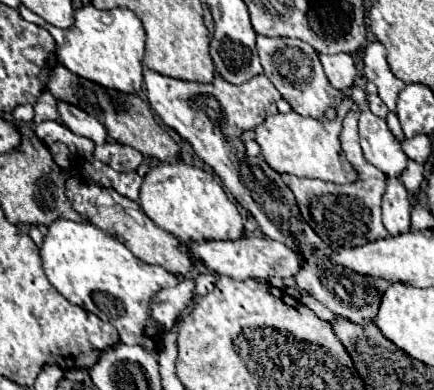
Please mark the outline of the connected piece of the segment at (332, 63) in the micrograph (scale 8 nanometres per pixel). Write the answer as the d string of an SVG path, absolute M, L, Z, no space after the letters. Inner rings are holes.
M333 54L333 56L321 56L321 64L325 68L325 74L329 82L335 88L351 88L355 84L357 68L353 64L351 54Z

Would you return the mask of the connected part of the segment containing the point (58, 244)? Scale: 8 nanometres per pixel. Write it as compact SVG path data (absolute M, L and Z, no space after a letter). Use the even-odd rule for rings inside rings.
M55 220L45 234L41 260L47 278L69 302L93 312L103 322L109 322L119 332L119 342L127 346L143 346L157 350L163 330L151 316L151 298L163 290L179 284L177 276L163 266L147 264L135 258L127 246L113 236L101 232L89 222Z

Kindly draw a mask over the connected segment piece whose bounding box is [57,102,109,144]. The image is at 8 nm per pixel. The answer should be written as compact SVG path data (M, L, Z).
M57 102L57 108L59 108L59 114L61 114L61 122L63 122L73 134L91 138L95 144L109 142L107 130L105 130L103 122L99 122L97 118L89 116L87 112L83 112L83 110L67 104L67 102Z

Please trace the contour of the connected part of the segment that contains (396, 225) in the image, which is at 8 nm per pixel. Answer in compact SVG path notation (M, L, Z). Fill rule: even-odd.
M389 178L387 190L383 194L383 226L389 232L389 236L399 236L413 230L409 212L411 204L405 186L399 178Z

